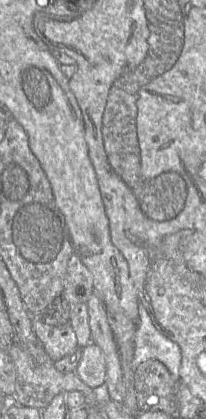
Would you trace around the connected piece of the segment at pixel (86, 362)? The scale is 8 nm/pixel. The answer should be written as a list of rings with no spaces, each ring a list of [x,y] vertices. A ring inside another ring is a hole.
[[[90,342],[82,348],[82,356],[75,373],[92,389],[105,383],[105,357],[102,350],[95,343]]]

